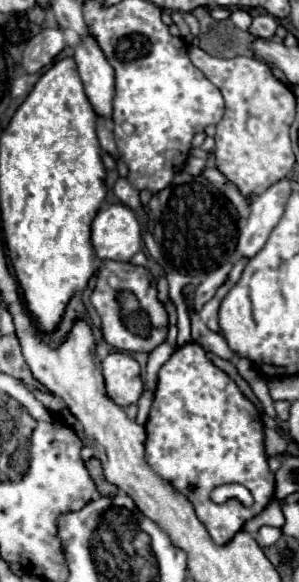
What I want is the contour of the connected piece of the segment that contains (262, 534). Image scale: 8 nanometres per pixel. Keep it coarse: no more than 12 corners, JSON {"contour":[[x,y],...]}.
{"contour":[[262,526],[256,542],[266,548],[282,536],[280,528]]}

